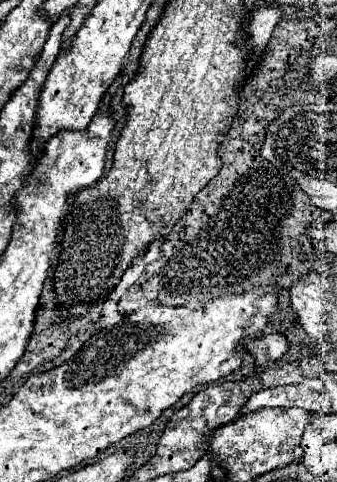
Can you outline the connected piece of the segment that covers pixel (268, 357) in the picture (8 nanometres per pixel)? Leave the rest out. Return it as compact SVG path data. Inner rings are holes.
M269 333L257 339L251 339L247 343L249 353L255 357L255 363L259 367L267 367L269 363L281 361L285 357L285 353L289 351L289 343L285 339L285 335L281 333Z

